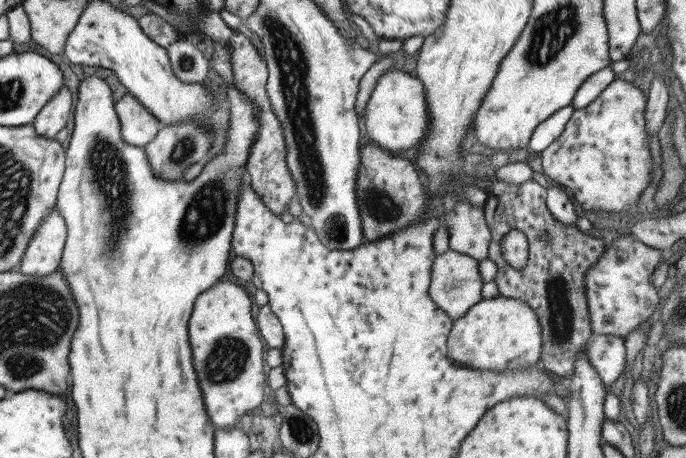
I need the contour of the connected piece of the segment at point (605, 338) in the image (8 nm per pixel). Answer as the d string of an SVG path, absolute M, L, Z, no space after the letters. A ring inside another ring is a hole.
M591 335L587 359L606 388L611 386L625 366L623 338L613 335Z

